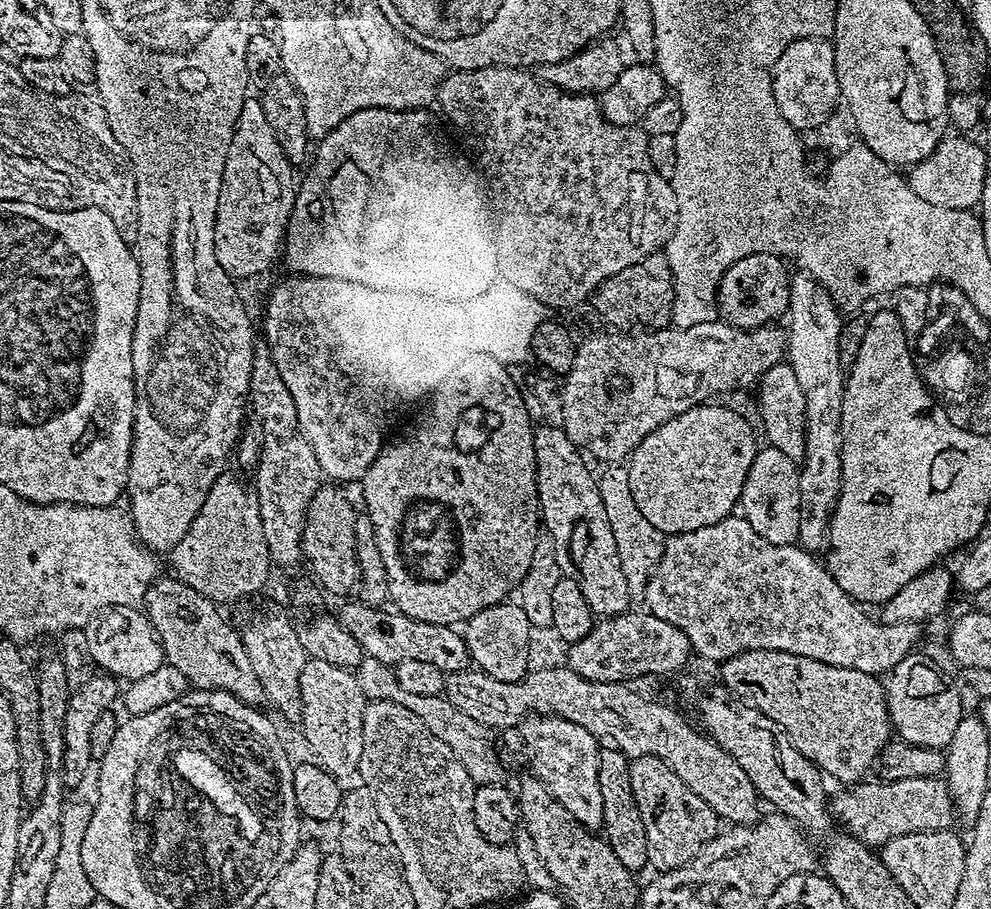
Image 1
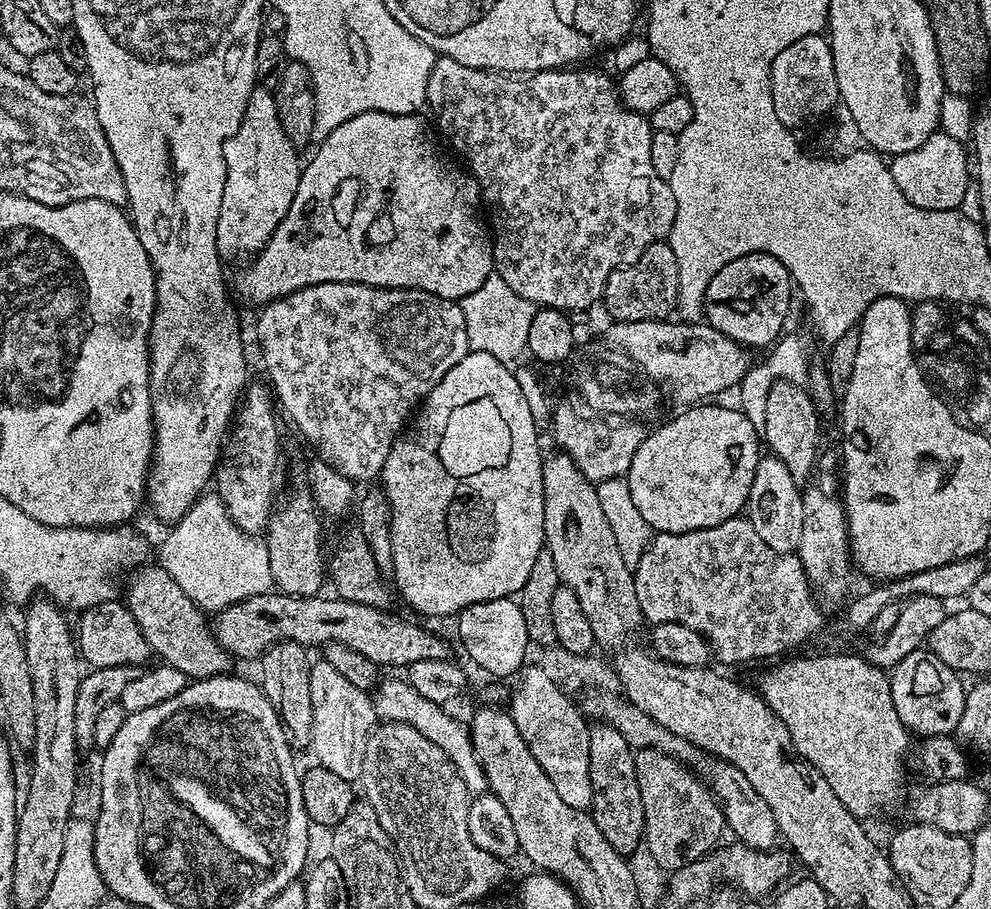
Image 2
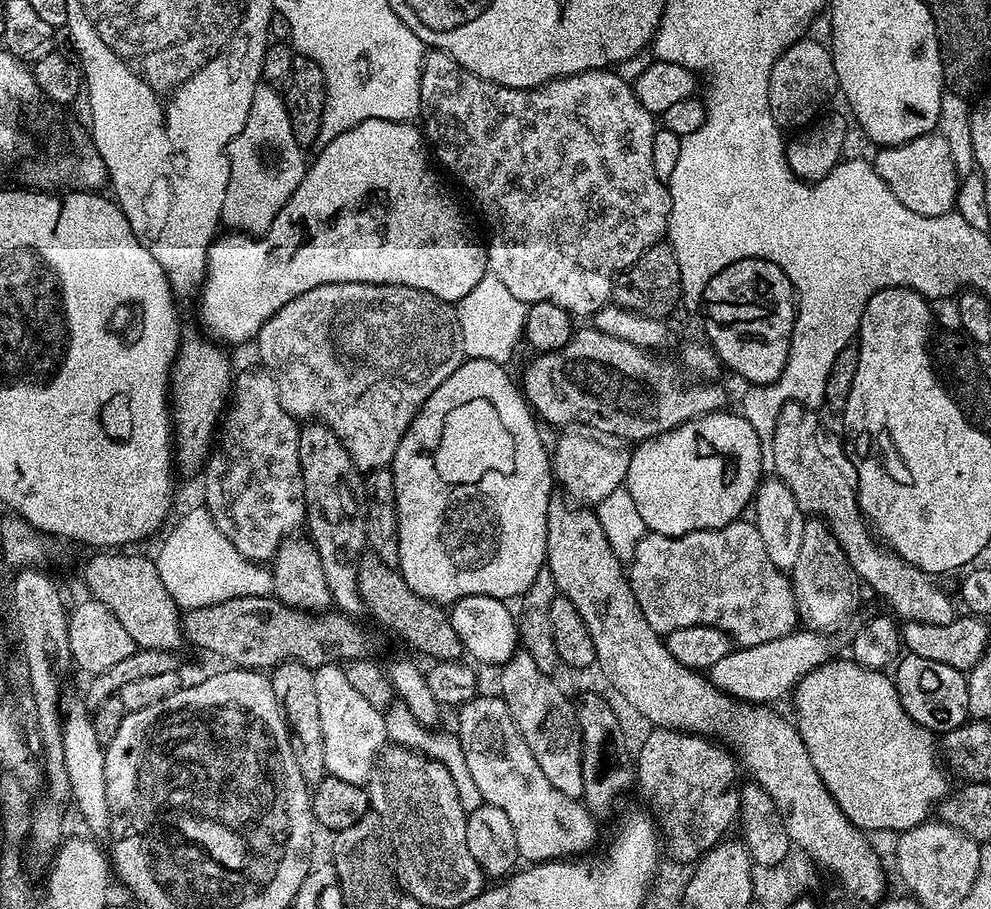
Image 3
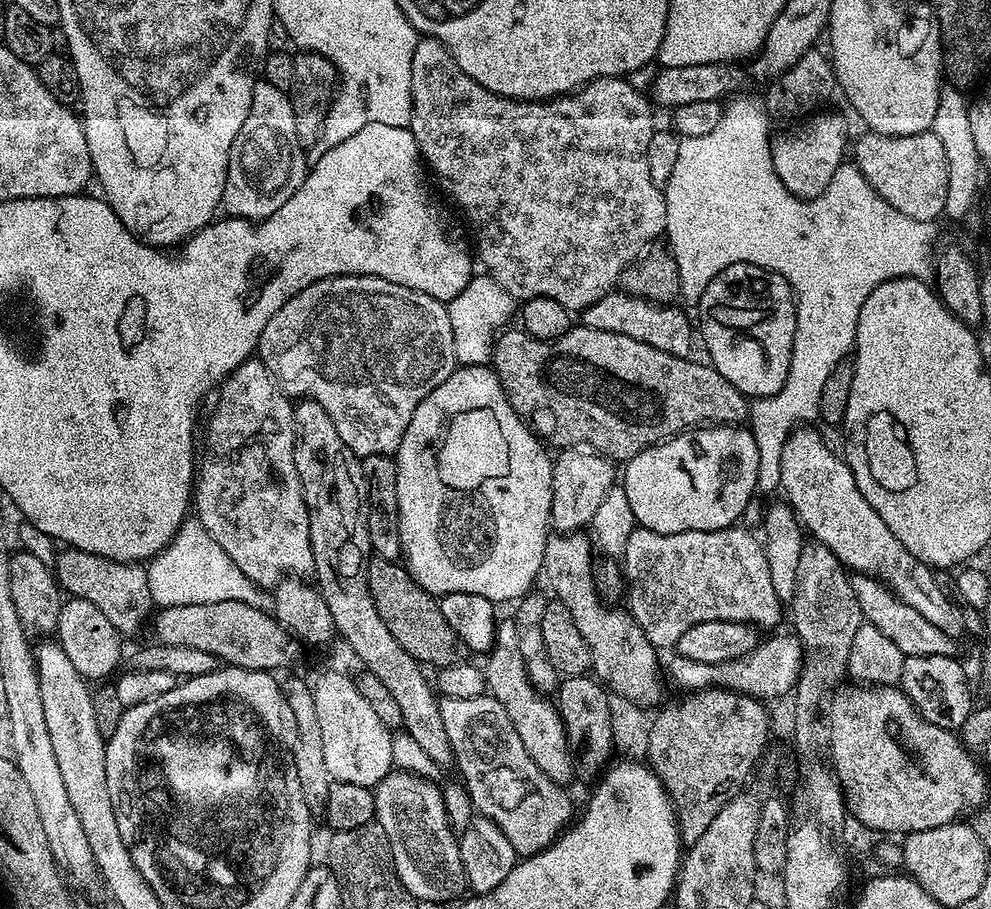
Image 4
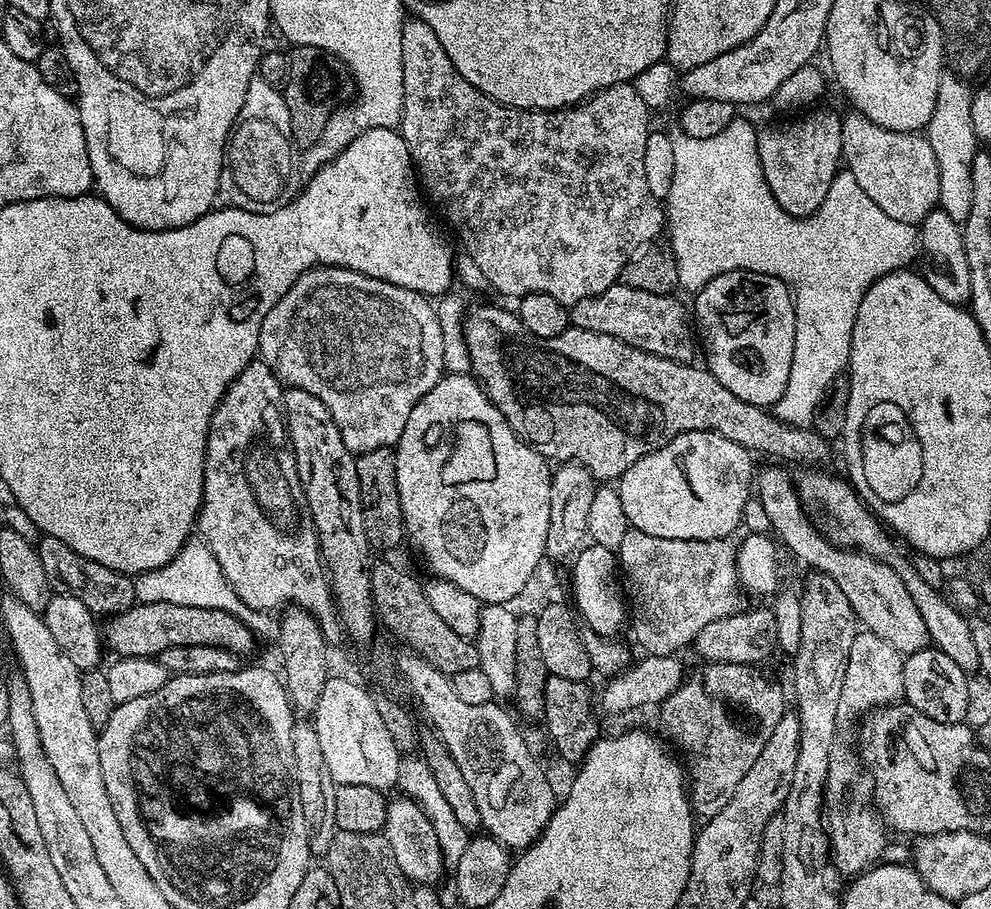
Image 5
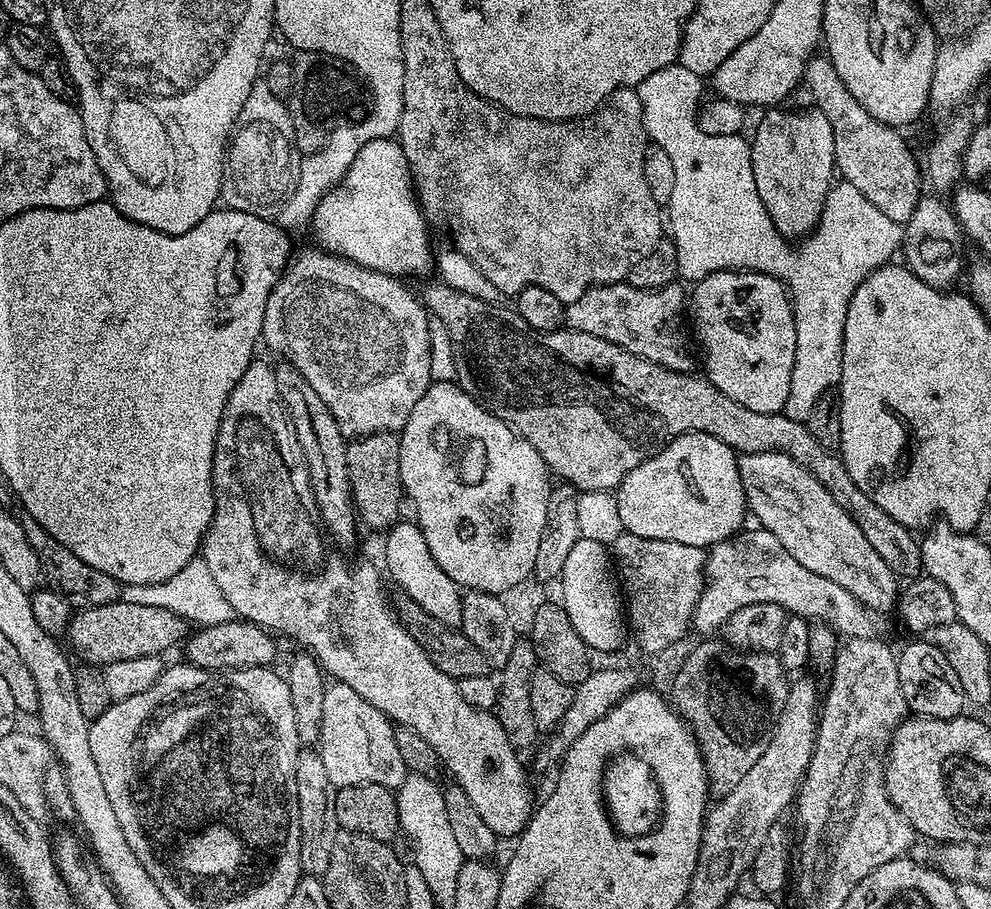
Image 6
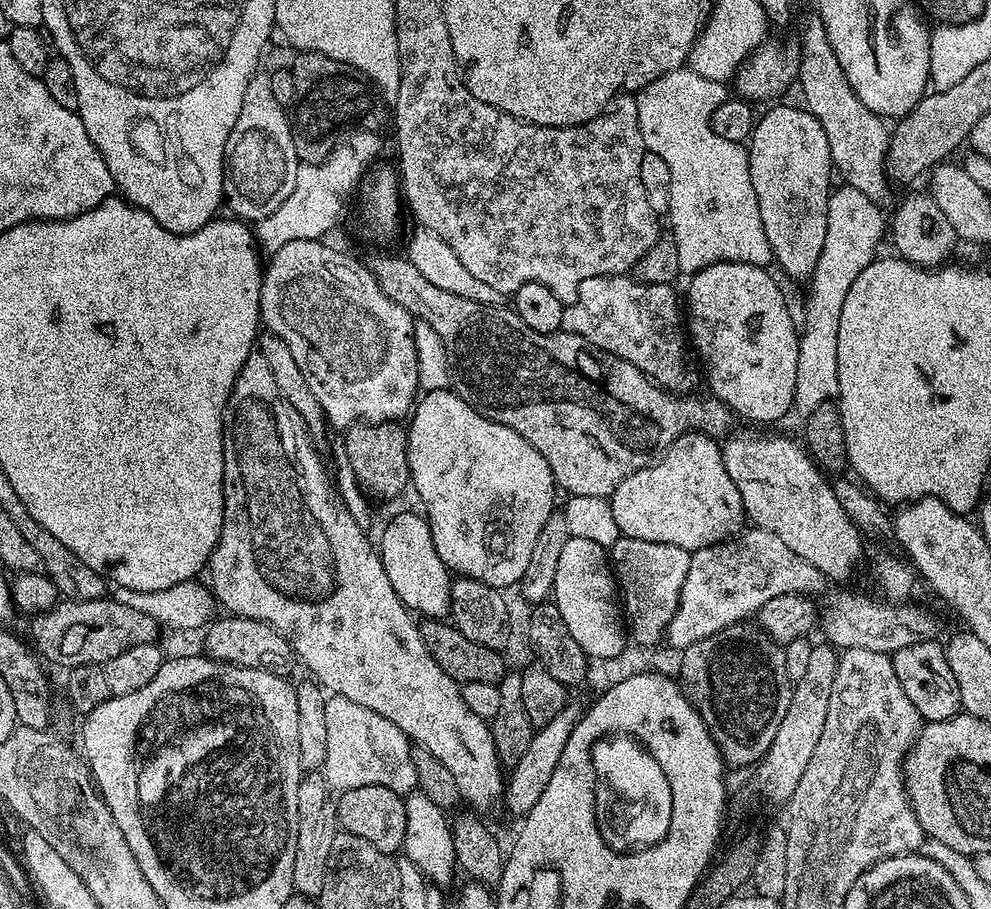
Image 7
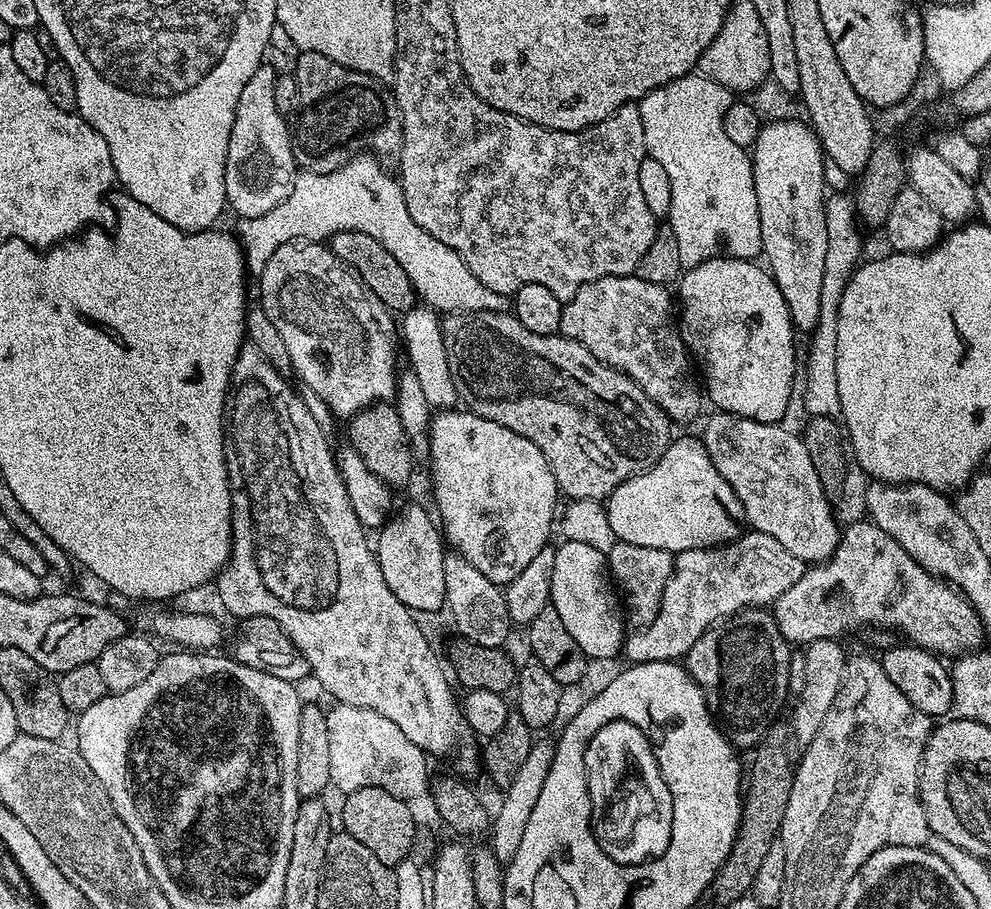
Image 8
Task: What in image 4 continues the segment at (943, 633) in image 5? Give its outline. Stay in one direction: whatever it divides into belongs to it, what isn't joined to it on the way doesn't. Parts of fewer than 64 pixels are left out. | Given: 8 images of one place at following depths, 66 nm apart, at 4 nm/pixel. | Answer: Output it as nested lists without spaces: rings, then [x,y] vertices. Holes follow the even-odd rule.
[[[811,425],[798,426],[789,434],[783,444],[781,459],[780,487],[781,493],[785,493],[786,502],[791,506],[803,527],[818,539],[840,560],[847,569],[855,573],[873,576],[883,581],[884,584],[895,593],[902,602],[914,606],[922,618],[926,618],[938,630],[942,630],[947,636],[957,638],[965,635],[963,622],[961,620],[961,609],[952,605],[953,597],[949,593],[942,591],[936,581],[935,571],[929,568],[928,564],[910,554],[909,550],[899,542],[891,533],[886,522],[872,506],[869,505],[865,496],[858,490],[857,480],[853,476],[847,461],[840,455],[834,456],[829,446],[825,444],[823,438],[812,429]]]

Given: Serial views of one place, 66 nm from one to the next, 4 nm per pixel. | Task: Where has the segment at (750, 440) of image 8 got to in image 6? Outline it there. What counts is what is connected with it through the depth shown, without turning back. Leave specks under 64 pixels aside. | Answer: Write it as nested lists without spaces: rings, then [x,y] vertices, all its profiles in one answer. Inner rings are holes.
[[[746,452],[738,459],[738,474],[742,478],[742,490],[746,501],[746,508],[749,513],[756,515],[755,523],[759,527],[765,528],[786,550],[790,550],[790,555],[802,562],[806,570],[814,570],[814,574],[822,574],[822,578],[830,578],[830,582],[842,586],[842,590],[852,594],[862,606],[866,606],[871,612],[885,614],[897,607],[898,591],[896,584],[898,578],[882,562],[882,557],[866,542],[862,530],[858,530],[858,522],[838,506],[834,494],[814,478],[814,474],[807,472],[794,458],[790,458],[781,452]]]

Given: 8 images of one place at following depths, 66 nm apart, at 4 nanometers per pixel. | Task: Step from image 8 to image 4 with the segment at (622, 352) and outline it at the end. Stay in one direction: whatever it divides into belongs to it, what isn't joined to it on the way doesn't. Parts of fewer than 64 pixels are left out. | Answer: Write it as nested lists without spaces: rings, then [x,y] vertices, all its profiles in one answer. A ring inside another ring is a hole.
[[[613,290],[584,309],[582,324],[590,330],[610,330],[614,334],[626,334],[626,338],[634,338],[634,342],[646,342],[646,346],[654,346],[654,350],[666,350],[666,354],[688,358],[693,355],[694,324],[693,321],[692,324],[688,321],[683,310],[685,311],[680,306],[655,304],[623,290]]]

